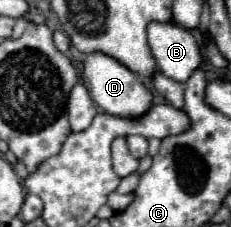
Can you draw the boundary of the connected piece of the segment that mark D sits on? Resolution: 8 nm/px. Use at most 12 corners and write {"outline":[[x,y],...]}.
{"outline":[[106,54],[86,56],[92,100],[118,118],[144,116],[152,92]]}

